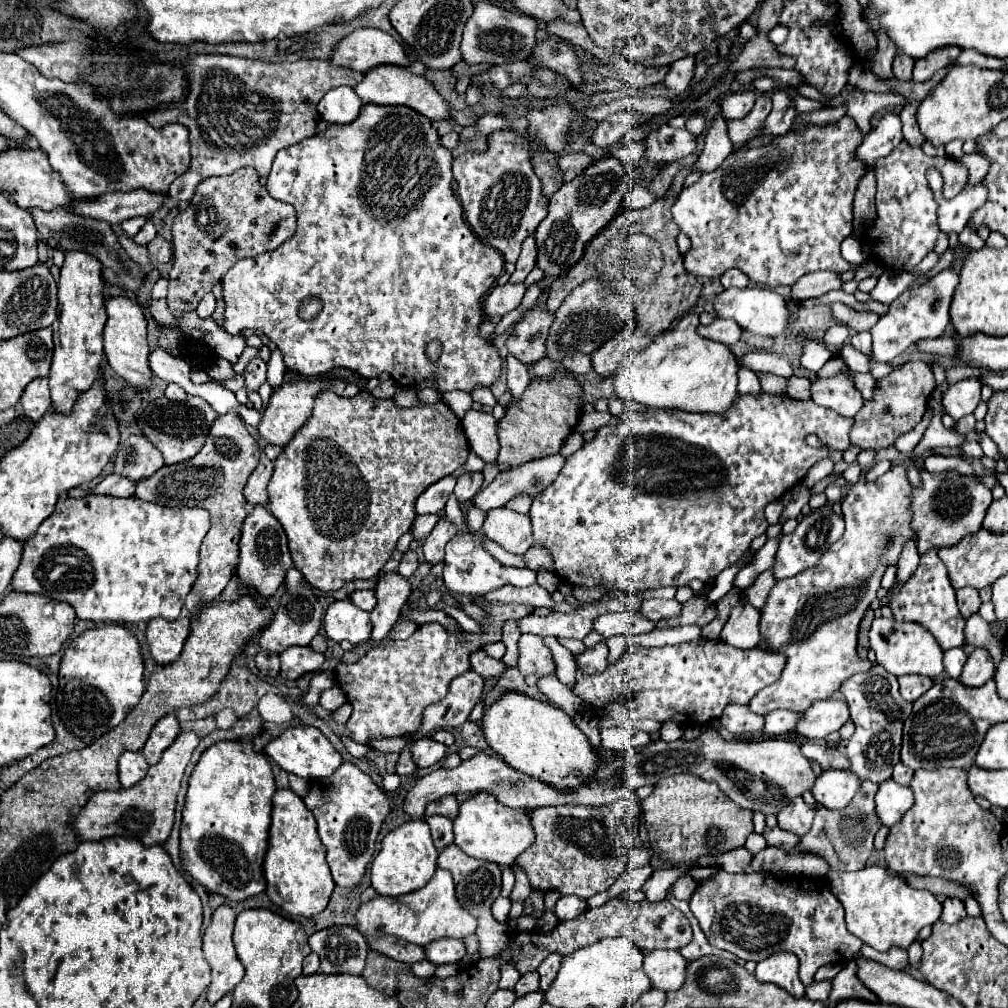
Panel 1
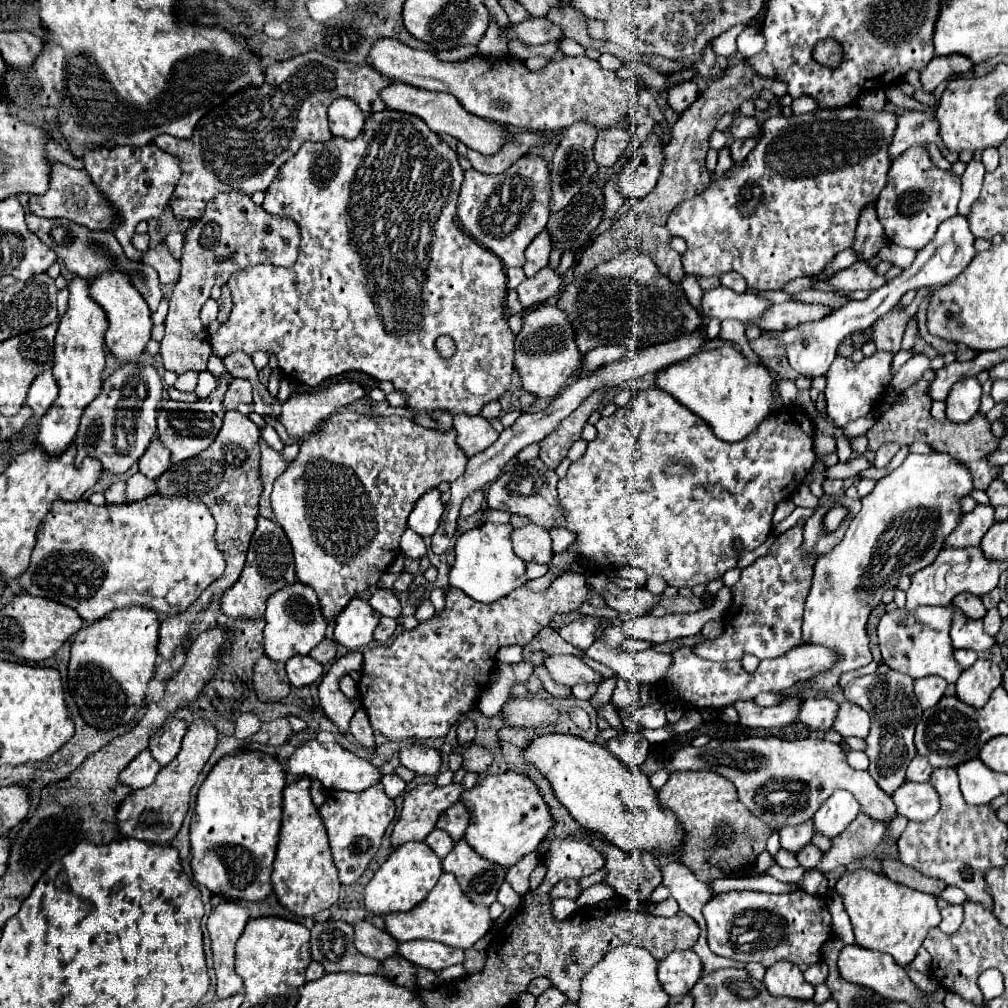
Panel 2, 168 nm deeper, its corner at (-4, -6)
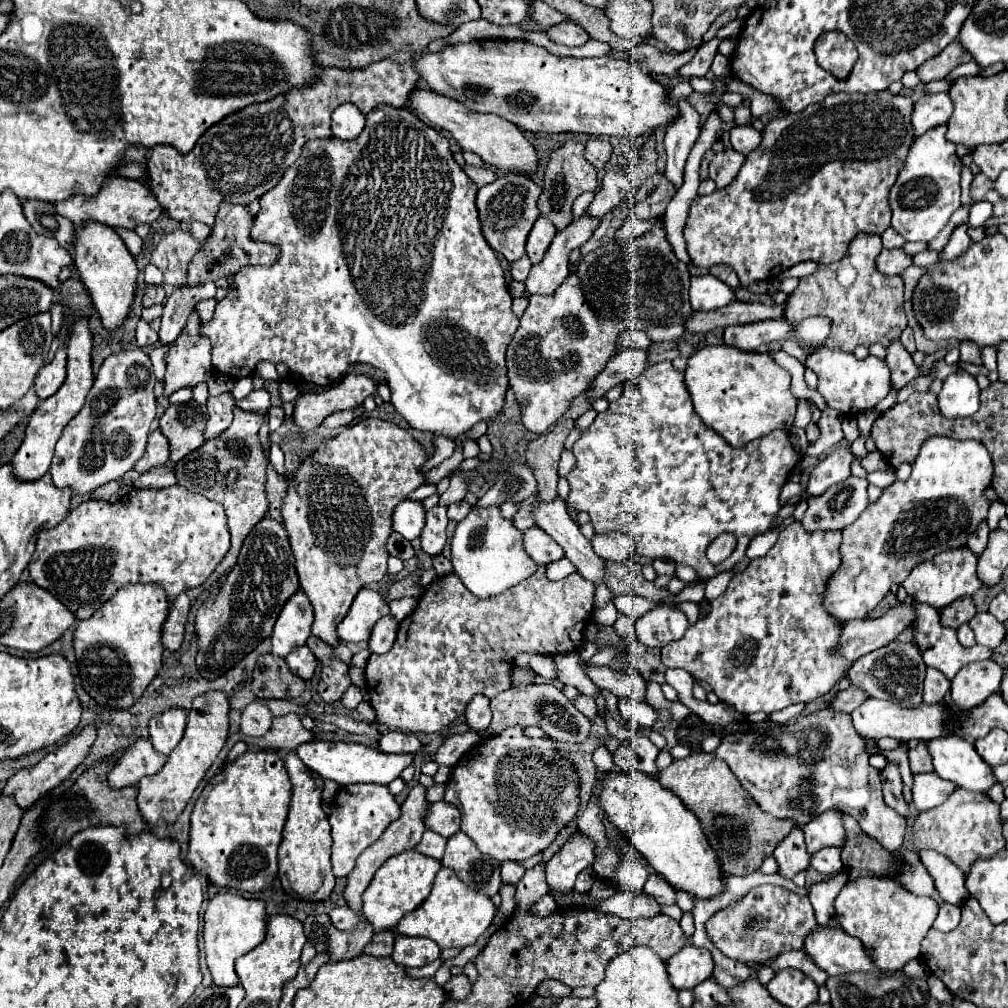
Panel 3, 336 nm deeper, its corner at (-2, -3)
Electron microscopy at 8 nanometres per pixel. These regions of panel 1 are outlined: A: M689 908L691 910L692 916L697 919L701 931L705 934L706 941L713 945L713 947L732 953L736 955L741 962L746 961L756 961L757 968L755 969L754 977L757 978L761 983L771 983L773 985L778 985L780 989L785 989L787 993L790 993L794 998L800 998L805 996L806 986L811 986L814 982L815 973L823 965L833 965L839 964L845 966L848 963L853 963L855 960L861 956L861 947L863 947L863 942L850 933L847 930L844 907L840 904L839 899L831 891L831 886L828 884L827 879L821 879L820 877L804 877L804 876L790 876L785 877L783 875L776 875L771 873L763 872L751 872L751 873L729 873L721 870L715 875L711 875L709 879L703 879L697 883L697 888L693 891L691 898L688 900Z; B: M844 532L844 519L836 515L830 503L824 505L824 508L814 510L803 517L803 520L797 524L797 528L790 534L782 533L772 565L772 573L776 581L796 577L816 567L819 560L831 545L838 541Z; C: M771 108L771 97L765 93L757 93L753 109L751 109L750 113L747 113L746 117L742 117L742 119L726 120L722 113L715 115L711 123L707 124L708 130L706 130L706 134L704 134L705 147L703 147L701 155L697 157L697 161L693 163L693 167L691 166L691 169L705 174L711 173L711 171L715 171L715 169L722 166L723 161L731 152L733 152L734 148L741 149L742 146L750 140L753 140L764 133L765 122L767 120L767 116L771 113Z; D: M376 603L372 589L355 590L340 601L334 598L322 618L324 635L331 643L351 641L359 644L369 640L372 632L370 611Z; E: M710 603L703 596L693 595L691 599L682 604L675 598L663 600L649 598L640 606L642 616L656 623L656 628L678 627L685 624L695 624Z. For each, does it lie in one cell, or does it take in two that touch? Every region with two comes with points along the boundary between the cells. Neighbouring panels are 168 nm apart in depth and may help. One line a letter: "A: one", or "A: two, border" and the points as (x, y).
A: two, border (757, 962), (775, 952), (790, 951), (798, 958), (797, 975), (798, 979), (805, 986)
B: one
C: two, border (726, 120), (727, 134), (730, 143), (734, 147)
D: two, border (348, 597), (359, 608), (369, 612)
E: two, border (682, 604), (677, 616), (670, 619), (662, 619), (656, 623)

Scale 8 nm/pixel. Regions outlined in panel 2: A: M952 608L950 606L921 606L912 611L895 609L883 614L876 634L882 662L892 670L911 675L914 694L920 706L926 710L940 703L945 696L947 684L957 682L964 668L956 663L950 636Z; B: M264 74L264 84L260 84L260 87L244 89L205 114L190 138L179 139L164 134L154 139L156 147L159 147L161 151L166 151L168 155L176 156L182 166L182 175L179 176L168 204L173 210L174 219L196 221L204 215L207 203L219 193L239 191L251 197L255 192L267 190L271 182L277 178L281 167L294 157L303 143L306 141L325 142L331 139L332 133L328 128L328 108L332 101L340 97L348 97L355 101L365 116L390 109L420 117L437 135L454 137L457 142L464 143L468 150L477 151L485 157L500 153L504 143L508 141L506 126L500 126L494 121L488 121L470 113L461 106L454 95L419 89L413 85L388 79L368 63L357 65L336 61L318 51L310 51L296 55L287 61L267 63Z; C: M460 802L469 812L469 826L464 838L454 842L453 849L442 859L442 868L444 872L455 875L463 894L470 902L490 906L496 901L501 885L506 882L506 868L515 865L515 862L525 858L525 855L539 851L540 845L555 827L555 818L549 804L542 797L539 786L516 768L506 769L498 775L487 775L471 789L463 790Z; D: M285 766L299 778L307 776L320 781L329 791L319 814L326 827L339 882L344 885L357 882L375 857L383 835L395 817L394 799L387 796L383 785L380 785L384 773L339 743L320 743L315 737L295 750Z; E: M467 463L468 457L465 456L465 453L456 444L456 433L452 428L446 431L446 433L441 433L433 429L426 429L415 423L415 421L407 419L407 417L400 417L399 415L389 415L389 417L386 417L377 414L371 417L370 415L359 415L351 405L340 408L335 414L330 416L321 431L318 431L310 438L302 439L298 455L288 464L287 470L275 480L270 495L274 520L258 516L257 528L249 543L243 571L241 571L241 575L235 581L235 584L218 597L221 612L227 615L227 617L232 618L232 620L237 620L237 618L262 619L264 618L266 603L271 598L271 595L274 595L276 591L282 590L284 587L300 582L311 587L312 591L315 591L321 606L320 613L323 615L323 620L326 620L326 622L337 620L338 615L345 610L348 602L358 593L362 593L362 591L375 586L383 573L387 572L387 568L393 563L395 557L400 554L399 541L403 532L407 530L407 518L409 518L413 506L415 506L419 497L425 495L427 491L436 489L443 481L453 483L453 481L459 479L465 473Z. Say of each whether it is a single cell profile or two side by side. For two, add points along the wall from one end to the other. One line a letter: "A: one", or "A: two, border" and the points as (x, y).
A: two, border (914, 680), (921, 676), (937, 675), (947, 683)
B: two, border (395, 81), (380, 93), (380, 98), (387, 108)
C: two, border (464, 837), (464, 840), (480, 856), (505, 868)
D: two, border (379, 784), (377, 783), (358, 791), (339, 789), (329, 791)
E: two, border (275, 519), (288, 539), (293, 556), (295, 575), (298, 581)

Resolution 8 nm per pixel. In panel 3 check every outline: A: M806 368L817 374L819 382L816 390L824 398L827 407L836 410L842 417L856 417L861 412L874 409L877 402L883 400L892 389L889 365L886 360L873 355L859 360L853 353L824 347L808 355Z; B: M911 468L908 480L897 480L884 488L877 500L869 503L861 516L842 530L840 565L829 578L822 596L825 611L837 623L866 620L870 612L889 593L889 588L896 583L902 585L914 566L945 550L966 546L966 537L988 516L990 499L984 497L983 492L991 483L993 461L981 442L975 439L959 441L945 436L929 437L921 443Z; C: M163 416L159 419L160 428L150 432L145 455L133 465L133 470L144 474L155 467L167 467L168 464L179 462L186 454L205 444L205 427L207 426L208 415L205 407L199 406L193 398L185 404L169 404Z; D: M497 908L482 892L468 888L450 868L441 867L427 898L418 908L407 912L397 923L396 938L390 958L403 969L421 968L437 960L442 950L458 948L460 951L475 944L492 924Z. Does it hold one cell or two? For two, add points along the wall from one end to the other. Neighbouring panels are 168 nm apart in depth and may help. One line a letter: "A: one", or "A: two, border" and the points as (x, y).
A: one
B: one
C: two, border (160, 428), (169, 445), (170, 463)
D: two, border (396, 935), (400, 933), (428, 937), (441, 950)

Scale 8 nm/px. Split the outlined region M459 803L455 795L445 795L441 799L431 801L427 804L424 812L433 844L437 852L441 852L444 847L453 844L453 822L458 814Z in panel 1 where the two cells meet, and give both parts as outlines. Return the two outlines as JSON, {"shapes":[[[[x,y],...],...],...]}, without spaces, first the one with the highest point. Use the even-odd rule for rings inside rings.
{"shapes":[[[[445,795],[441,799],[431,801],[427,804],[424,812],[424,818],[431,817],[431,815],[442,815],[455,819],[458,814],[459,803],[455,795]]],[[[431,815],[425,818],[427,821],[433,844],[437,848],[437,852],[441,852],[444,847],[453,844],[453,822],[449,817],[442,815]]]]}

